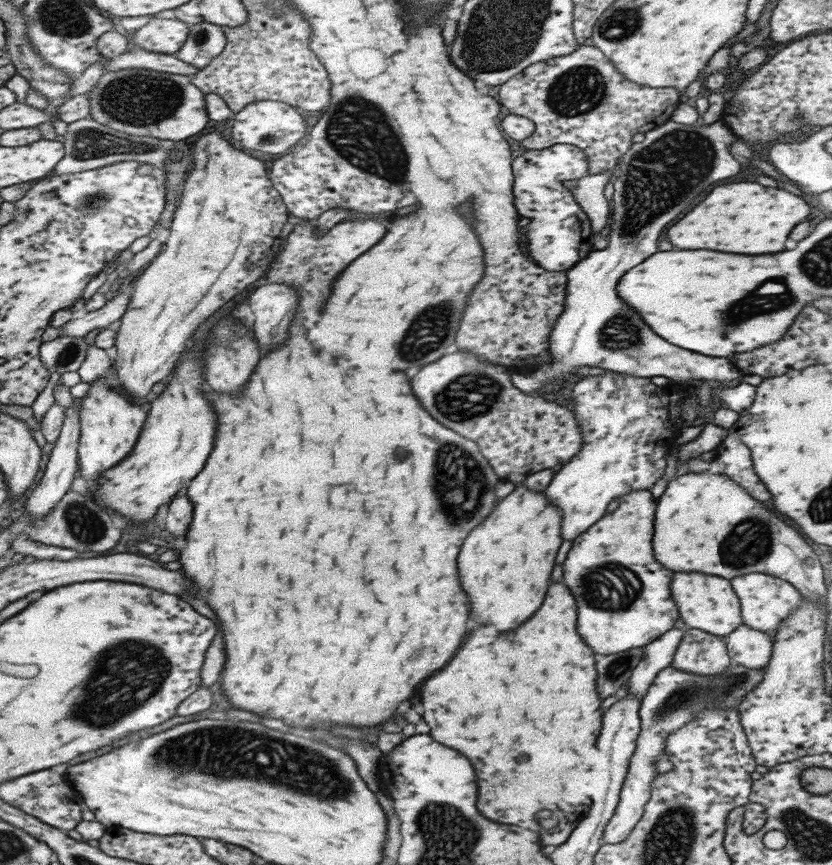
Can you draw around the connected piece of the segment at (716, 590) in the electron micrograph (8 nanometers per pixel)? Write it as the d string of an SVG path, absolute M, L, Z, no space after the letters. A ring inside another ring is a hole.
M673 574L671 590L679 610L679 618L687 628L703 630L707 634L713 634L725 640L739 626L743 626L739 598L733 592L731 580L725 580L719 576L705 576L705 574Z

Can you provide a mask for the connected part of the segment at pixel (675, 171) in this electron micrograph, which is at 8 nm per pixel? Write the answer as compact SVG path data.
M667 120L665 124L657 126L657 130L645 132L645 140L633 144L621 156L619 164L615 166L617 178L609 198L611 220L601 230L607 246L603 250L589 252L587 258L577 262L577 266L565 270L565 310L553 326L549 344L553 360L549 366L539 366L533 372L511 374L515 388L519 388L523 394L529 394L541 388L547 380L563 382L569 374L583 366L599 366L603 370L625 372L641 378L665 376L675 384L685 384L689 378L727 382L737 382L741 378L741 372L729 358L693 354L657 338L657 334L639 322L639 316L615 296L617 278L625 274L625 270L643 262L649 254L657 252L657 236L685 210L687 202L691 202L707 186L727 180L739 172L739 164L727 152L729 144L735 140L737 138L731 134L731 130L719 120L709 126L687 126Z

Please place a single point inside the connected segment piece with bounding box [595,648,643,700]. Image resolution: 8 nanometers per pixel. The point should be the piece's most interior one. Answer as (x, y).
(613, 670)

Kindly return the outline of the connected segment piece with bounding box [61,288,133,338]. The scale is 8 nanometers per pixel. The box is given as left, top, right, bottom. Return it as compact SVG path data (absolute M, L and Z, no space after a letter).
M129 288L129 294L127 292L117 294L103 308L99 308L99 310L95 310L91 314L85 314L83 318L69 320L67 324L63 324L61 332L65 332L67 336L81 336L81 338L85 338L85 334L95 330L95 328L103 330L107 326L117 324L123 318L123 314L127 312L127 304L131 300L131 290L133 288Z

